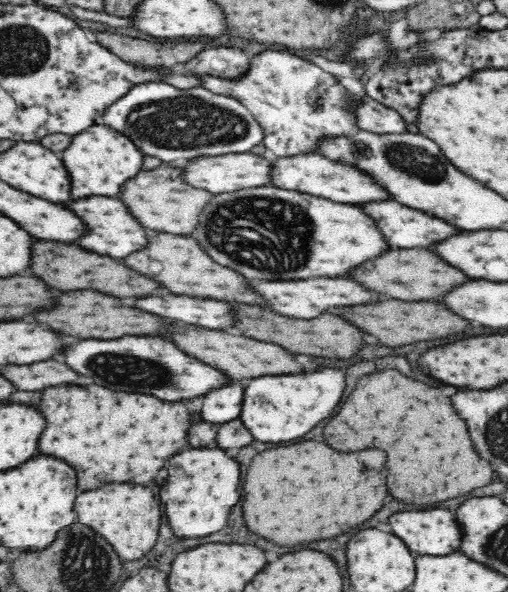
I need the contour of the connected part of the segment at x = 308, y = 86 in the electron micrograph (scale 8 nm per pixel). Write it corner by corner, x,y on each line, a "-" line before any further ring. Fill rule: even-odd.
263,52
253,56
253,68
241,80
201,76
201,86
240,100
262,128
262,143
278,157
317,154
329,140
349,138
361,130
357,112
363,97
341,86
339,78
321,66
287,54

